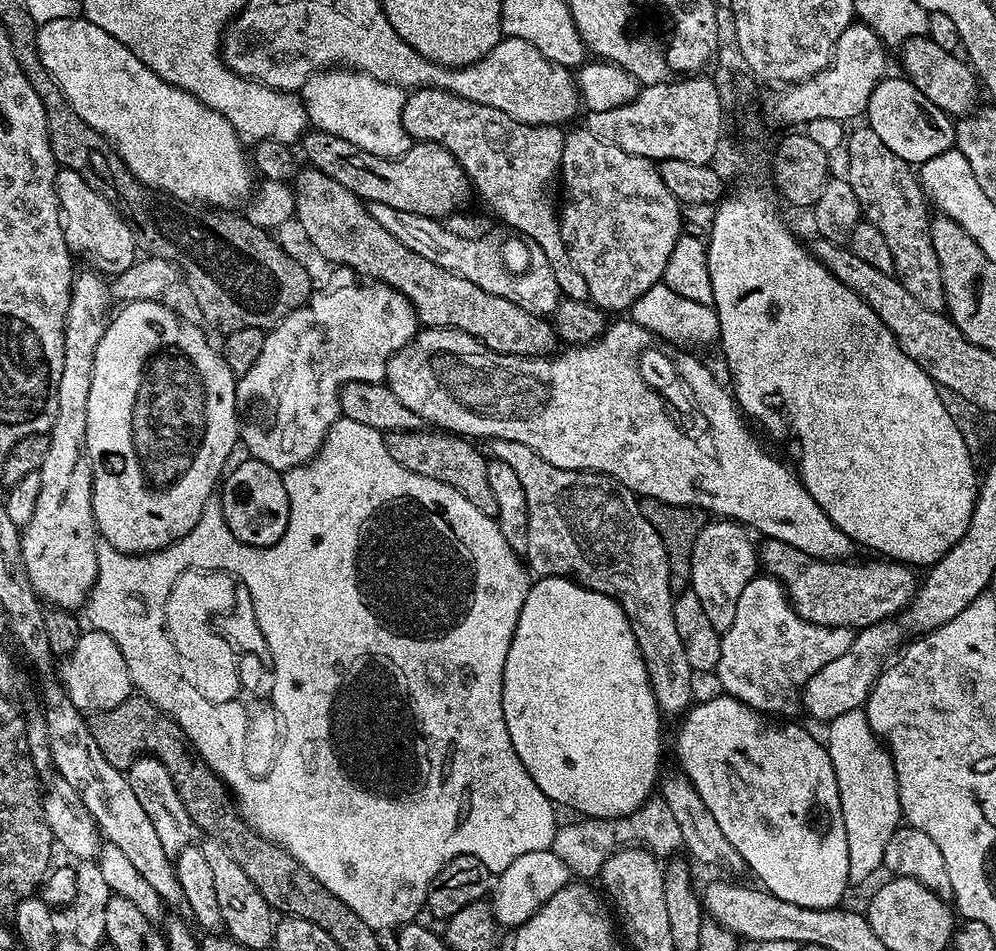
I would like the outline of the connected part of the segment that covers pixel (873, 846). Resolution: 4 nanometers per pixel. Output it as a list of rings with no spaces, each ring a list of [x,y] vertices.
[[[863,708],[846,710],[846,714],[838,714],[838,718],[827,721],[826,728],[828,728],[826,747],[832,759],[834,774],[838,778],[842,822],[846,822],[846,850],[850,854],[848,879],[856,882],[856,880],[864,880],[867,876],[874,875],[878,870],[881,871],[886,854],[886,842],[890,842],[896,829],[901,827],[902,813],[898,798],[896,771],[891,752],[888,751],[884,741],[874,734]]]

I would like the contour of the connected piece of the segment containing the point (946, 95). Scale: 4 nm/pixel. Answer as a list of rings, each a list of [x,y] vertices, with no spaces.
[[[927,35],[915,36],[905,40],[899,52],[901,58],[904,59],[903,75],[911,80],[914,86],[918,86],[918,90],[922,90],[922,94],[926,94],[926,98],[930,98],[930,102],[934,106],[938,106],[953,118],[959,118],[977,107],[976,88],[978,92],[978,81],[976,74],[956,52],[942,50],[942,46],[938,46],[938,42],[928,39]]]

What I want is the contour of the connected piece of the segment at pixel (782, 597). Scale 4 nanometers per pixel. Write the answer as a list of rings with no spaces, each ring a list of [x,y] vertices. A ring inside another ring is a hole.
[[[757,574],[750,582],[746,582],[746,590],[738,597],[738,610],[734,614],[734,626],[726,630],[720,637],[720,653],[714,679],[720,683],[719,691],[726,696],[733,696],[755,712],[773,714],[772,712],[792,712],[798,708],[792,699],[803,693],[806,682],[826,666],[826,662],[834,662],[841,654],[850,650],[854,632],[851,628],[827,628],[811,624],[802,619],[792,608],[788,593],[784,591],[780,581],[767,574]]]

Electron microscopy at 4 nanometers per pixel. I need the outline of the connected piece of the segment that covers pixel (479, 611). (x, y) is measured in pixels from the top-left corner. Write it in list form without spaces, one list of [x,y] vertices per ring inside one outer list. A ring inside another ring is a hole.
[[[341,416],[340,419],[334,421],[326,434],[324,445],[320,447],[320,453],[314,459],[309,460],[307,464],[291,468],[288,472],[283,473],[284,485],[288,491],[288,505],[290,506],[288,525],[279,542],[272,544],[269,548],[243,544],[241,540],[232,536],[230,526],[226,526],[226,518],[220,505],[219,495],[216,494],[206,498],[202,518],[198,518],[194,530],[190,530],[190,534],[186,534],[181,540],[174,541],[169,548],[160,548],[157,552],[129,554],[119,552],[117,548],[109,544],[97,543],[98,574],[94,586],[88,592],[86,609],[88,608],[88,620],[92,623],[89,625],[93,629],[110,634],[110,638],[114,638],[114,642],[118,642],[118,646],[122,650],[122,658],[126,658],[126,670],[130,670],[130,678],[135,691],[146,697],[150,702],[154,702],[154,706],[158,706],[183,730],[185,738],[191,743],[198,755],[208,763],[210,770],[214,770],[214,774],[218,774],[218,778],[222,778],[222,782],[232,793],[236,807],[240,809],[240,814],[246,823],[258,835],[265,836],[270,842],[274,842],[288,851],[302,867],[310,870],[310,874],[314,874],[314,878],[318,878],[318,882],[322,882],[322,886],[326,886],[326,890],[330,890],[330,894],[334,894],[334,898],[342,898],[342,902],[346,902],[346,906],[350,906],[350,910],[354,910],[354,914],[358,914],[358,918],[362,918],[362,922],[366,922],[366,926],[377,930],[383,930],[383,928],[396,930],[402,924],[413,923],[419,917],[416,915],[420,911],[422,913],[425,911],[428,891],[434,882],[434,878],[454,858],[473,856],[478,858],[478,862],[482,862],[482,866],[486,866],[486,870],[490,870],[493,874],[499,874],[502,870],[506,870],[506,866],[510,866],[510,862],[514,862],[514,858],[522,858],[522,854],[534,854],[534,850],[551,849],[554,834],[558,827],[558,819],[556,820],[558,808],[550,798],[546,798],[546,794],[542,794],[542,790],[538,790],[534,778],[530,778],[526,766],[522,766],[522,758],[518,758],[518,750],[514,750],[514,742],[510,742],[510,730],[506,730],[506,718],[502,714],[502,674],[506,666],[506,654],[510,654],[510,642],[514,638],[514,630],[518,626],[518,614],[522,614],[522,602],[526,602],[526,594],[530,587],[529,569],[526,567],[525,561],[512,549],[510,542],[506,542],[506,538],[502,538],[502,530],[493,517],[482,514],[482,510],[478,510],[478,506],[474,506],[474,502],[462,498],[462,494],[458,494],[458,490],[454,490],[454,486],[450,486],[441,480],[426,478],[422,474],[414,474],[414,470],[406,470],[406,466],[394,462],[390,450],[386,450],[384,437],[385,433],[374,430],[374,426],[362,426],[362,422],[354,422],[354,418]],[[241,592],[245,592],[245,596],[248,596],[252,620],[255,621],[257,632],[260,632],[260,636],[263,636],[263,641],[265,641],[262,650],[247,649],[246,645],[234,634],[231,636],[224,634],[222,625],[225,620],[237,622],[243,616],[241,605],[239,605]],[[252,592],[260,592],[260,618],[258,618],[258,606],[256,606]],[[154,594],[158,594],[158,598],[156,598],[158,602],[164,596],[164,616],[160,616],[160,632],[164,632],[164,640],[168,640],[168,644],[160,638],[160,634],[156,632],[156,626],[148,628],[148,630],[142,628],[144,620],[146,618],[150,620],[152,612],[156,610]],[[244,712],[248,712],[248,728],[244,728]]]

